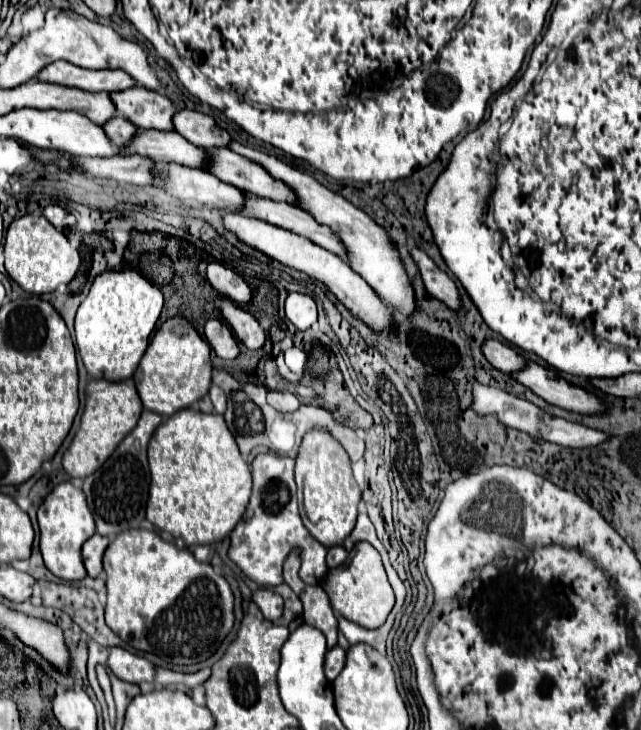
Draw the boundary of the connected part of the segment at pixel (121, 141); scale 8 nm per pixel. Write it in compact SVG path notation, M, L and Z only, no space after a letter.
M118 115L110 117L102 125L102 129L104 129L106 137L110 137L110 141L114 141L116 147L124 147L126 141L130 141L130 137L134 137L134 133L136 133L136 127L130 121L126 121L126 119L118 117Z

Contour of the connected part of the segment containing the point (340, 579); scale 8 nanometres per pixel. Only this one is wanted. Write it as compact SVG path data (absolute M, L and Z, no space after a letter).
M358 541L354 555L350 555L350 559L344 565L330 569L326 573L322 589L328 593L332 609L336 613L366 629L378 629L386 621L394 605L394 593L388 583L386 571L382 567L380 553L368 541Z

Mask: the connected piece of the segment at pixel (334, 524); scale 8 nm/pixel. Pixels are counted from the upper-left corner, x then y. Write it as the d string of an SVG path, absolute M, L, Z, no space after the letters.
M314 427L302 439L295 459L294 474L298 499L302 501L306 513L304 525L308 527L308 531L326 547L342 545L356 525L358 503L362 495L352 475L350 457L346 449L340 445L340 441L332 437L326 427Z

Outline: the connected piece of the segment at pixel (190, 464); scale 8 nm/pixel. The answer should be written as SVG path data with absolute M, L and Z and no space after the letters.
M182 409L174 413L154 431L148 443L148 463L151 483L146 519L162 531L164 529L172 531L172 535L180 537L186 545L194 545L194 543L210 545L216 543L218 539L222 541L226 535L230 535L230 531L244 515L252 489L252 475L222 415L216 413L208 415L192 409Z

